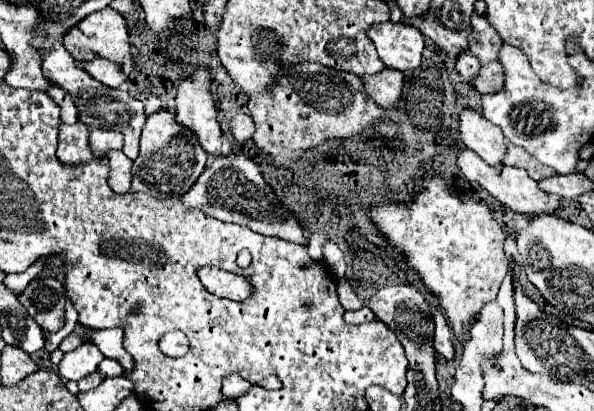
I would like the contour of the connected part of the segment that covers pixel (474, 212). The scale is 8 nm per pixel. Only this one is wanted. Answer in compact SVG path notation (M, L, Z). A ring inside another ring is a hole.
M430 177L424 179L424 191L416 197L414 203L408 205L376 205L372 207L370 215L384 233L392 245L400 251L404 251L408 265L414 267L420 275L420 279L426 283L426 287L440 297L440 305L448 315L450 327L456 333L460 341L468 339L468 321L490 301L496 299L496 293L500 289L500 283L510 267L510 261L504 255L504 231L502 227L492 219L490 211L482 203L474 201L462 201L460 197L452 195L440 177Z

